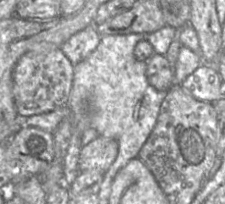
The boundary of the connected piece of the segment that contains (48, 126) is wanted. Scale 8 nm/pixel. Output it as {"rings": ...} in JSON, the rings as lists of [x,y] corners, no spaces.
{"rings":[[[165,25],[153,33],[101,36],[95,51],[73,65],[73,82],[67,105],[29,117],[18,115],[18,128],[26,125],[49,133],[53,133],[63,119],[70,119],[72,134],[63,160],[66,186],[72,184],[80,173],[78,163],[83,147],[82,135],[87,129],[95,129],[99,136],[113,138],[118,142],[116,159],[120,161],[120,169],[131,159],[138,157],[157,122],[167,91],[156,90],[149,84],[146,77],[147,64],[136,59],[134,48],[138,42],[145,40],[153,46],[156,54],[165,56],[170,44],[177,38],[178,30],[180,29]]]}

